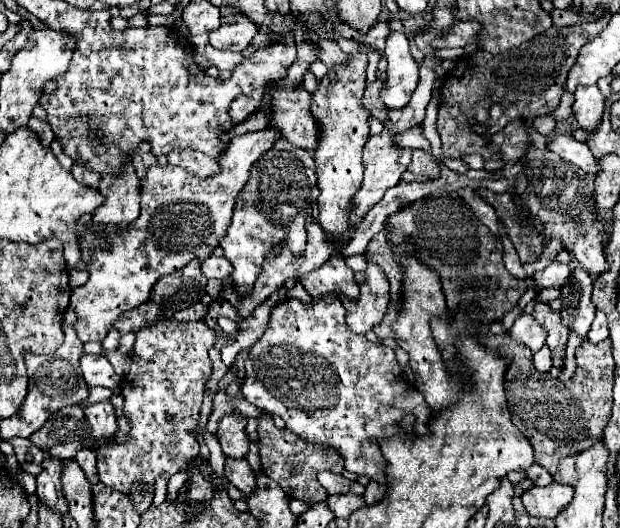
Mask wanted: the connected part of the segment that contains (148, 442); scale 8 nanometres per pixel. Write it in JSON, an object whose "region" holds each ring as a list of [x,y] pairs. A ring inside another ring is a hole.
{"region":[[[147,301],[143,307],[135,307],[135,311],[127,311],[123,319],[115,321],[115,329],[121,333],[135,333],[135,347],[131,353],[131,371],[125,375],[121,383],[121,395],[125,399],[123,415],[131,423],[129,439],[123,443],[113,443],[97,449],[97,469],[99,479],[107,487],[113,487],[117,491],[129,493],[129,487],[135,481],[153,483],[157,477],[165,475],[171,477],[173,473],[187,467],[187,461],[199,455],[199,443],[191,435],[193,427],[199,419],[199,409],[203,403],[205,393],[205,381],[211,377],[211,359],[209,349],[215,345],[215,329],[207,327],[205,321],[175,321],[175,319],[163,319],[157,321],[159,313],[163,309],[151,301]]]}

